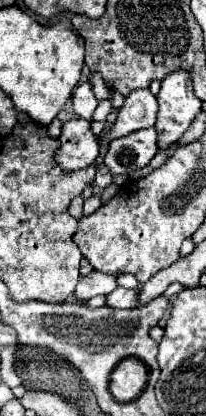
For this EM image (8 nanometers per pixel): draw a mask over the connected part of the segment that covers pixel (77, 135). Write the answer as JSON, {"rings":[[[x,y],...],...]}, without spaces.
{"rings":[[[81,117],[63,123],[57,141],[59,149],[55,151],[55,163],[65,173],[91,167],[99,155],[97,137],[91,133],[91,123]]]}

